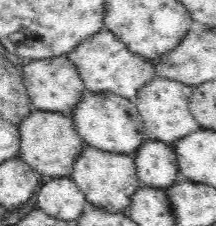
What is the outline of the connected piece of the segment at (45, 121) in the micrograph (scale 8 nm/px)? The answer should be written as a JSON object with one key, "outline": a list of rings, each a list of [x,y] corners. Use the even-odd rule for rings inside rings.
{"outline":[[[35,108],[28,116],[29,118],[19,125],[19,157],[41,176],[71,176],[74,162],[78,160],[79,154],[82,154],[84,146],[83,140],[75,130],[72,117],[61,112],[46,112]]]}

